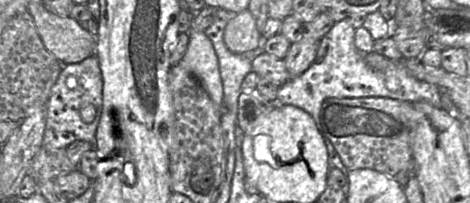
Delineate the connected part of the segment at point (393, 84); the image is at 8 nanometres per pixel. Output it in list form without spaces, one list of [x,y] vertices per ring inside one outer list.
[[[343,19],[335,22],[331,30],[320,40],[315,60],[311,66],[297,77],[290,79],[283,86],[279,87],[277,101],[283,105],[293,105],[306,111],[314,120],[316,127],[324,141],[328,153],[329,169],[336,167],[347,178],[348,186],[348,169],[343,165],[338,153],[328,139],[320,122],[320,109],[323,102],[328,98],[360,98],[360,97],[386,97],[407,102],[427,102],[436,108],[442,108],[441,98],[437,86],[420,81],[409,75],[405,68],[386,68],[384,70],[374,70],[368,66],[365,61],[365,54],[362,53],[355,45],[355,28],[349,22],[349,19]]]

